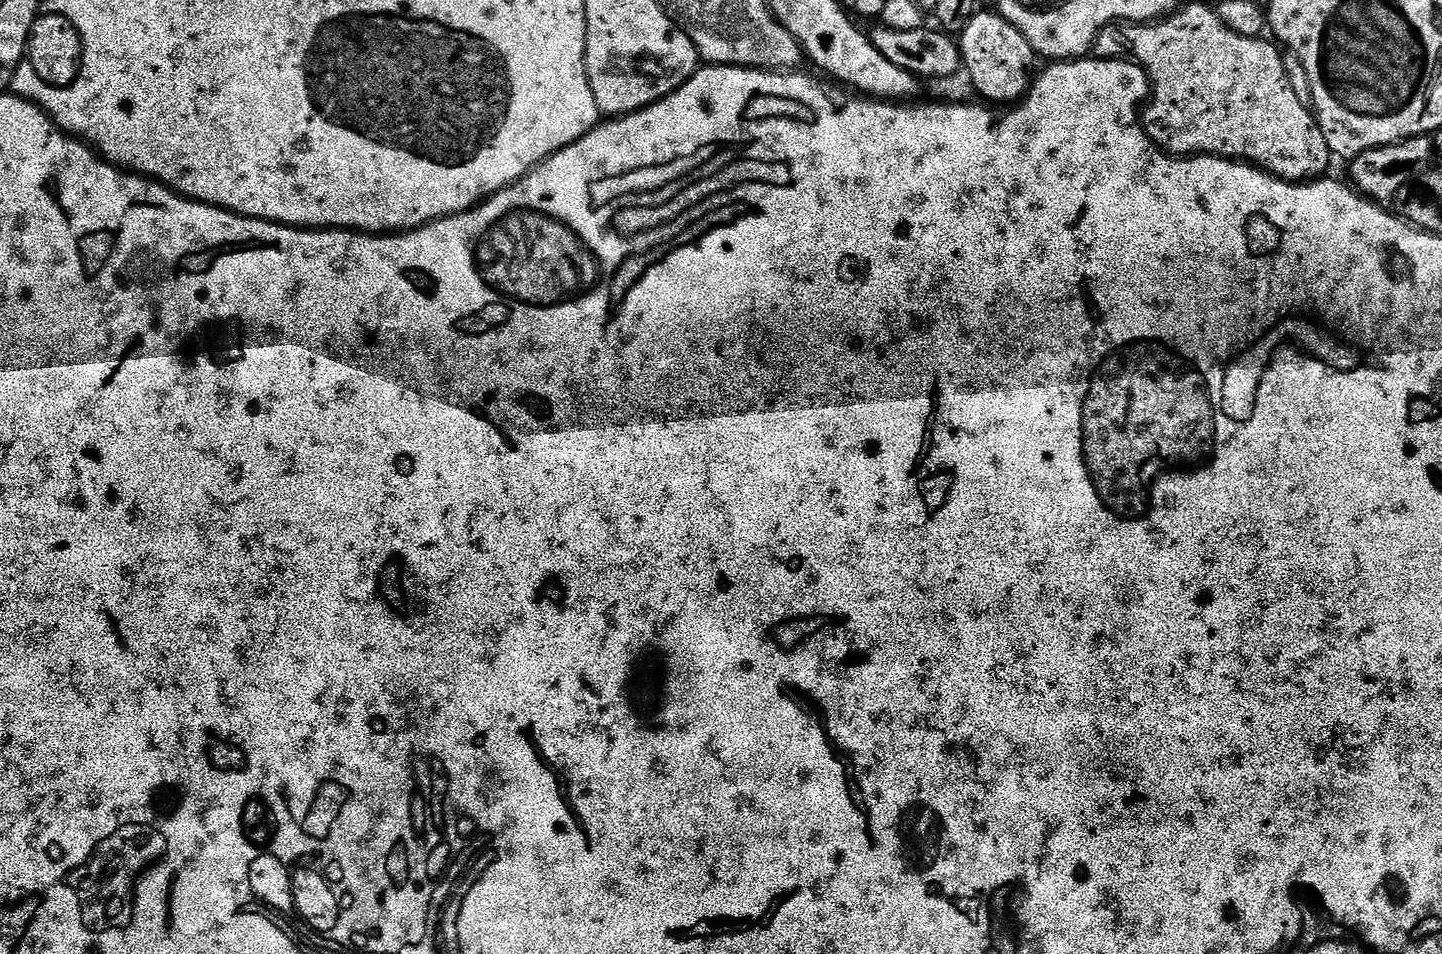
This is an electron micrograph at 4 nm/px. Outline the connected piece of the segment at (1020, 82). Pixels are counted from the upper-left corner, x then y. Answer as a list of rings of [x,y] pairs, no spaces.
[[[982,10],[965,26],[964,31],[959,33],[958,43],[960,45],[960,59],[963,71],[968,71],[968,76],[972,79],[972,84],[976,87],[976,92],[980,96],[985,96],[988,100],[993,100],[996,104],[1008,104],[1019,102],[1028,95],[1028,90],[1032,86],[1034,71],[1032,67],[1038,63],[1036,51],[1026,42],[1026,38],[1016,29],[1005,16],[1001,16],[999,11]]]

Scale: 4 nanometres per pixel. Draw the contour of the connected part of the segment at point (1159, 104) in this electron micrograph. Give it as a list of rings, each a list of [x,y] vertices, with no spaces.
[[[1185,3],[1175,14],[1169,14],[1155,22],[1128,22],[1109,24],[1098,34],[1094,45],[1094,52],[1097,57],[1114,60],[1127,54],[1135,63],[1139,64],[1150,77],[1150,99],[1142,112],[1142,123],[1146,135],[1156,143],[1156,145],[1170,156],[1177,158],[1187,158],[1189,156],[1222,156],[1247,162],[1256,165],[1269,172],[1270,175],[1278,177],[1280,180],[1290,180],[1293,182],[1307,182],[1325,175],[1328,163],[1334,160],[1330,146],[1326,142],[1326,134],[1322,134],[1320,123],[1316,121],[1313,109],[1298,94],[1294,94],[1294,86],[1290,86],[1290,78],[1286,74],[1284,57],[1281,49],[1277,47],[1271,39],[1242,38],[1242,34],[1234,34],[1222,18],[1211,7],[1204,4]]]

